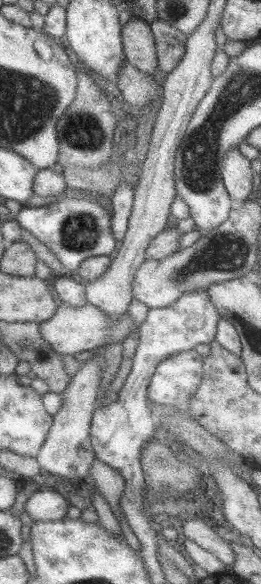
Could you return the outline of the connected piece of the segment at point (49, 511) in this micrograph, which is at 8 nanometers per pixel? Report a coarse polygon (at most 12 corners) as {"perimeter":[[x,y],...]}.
{"perimeter":[[60,487],[37,490],[24,506],[34,521],[66,516]]}

